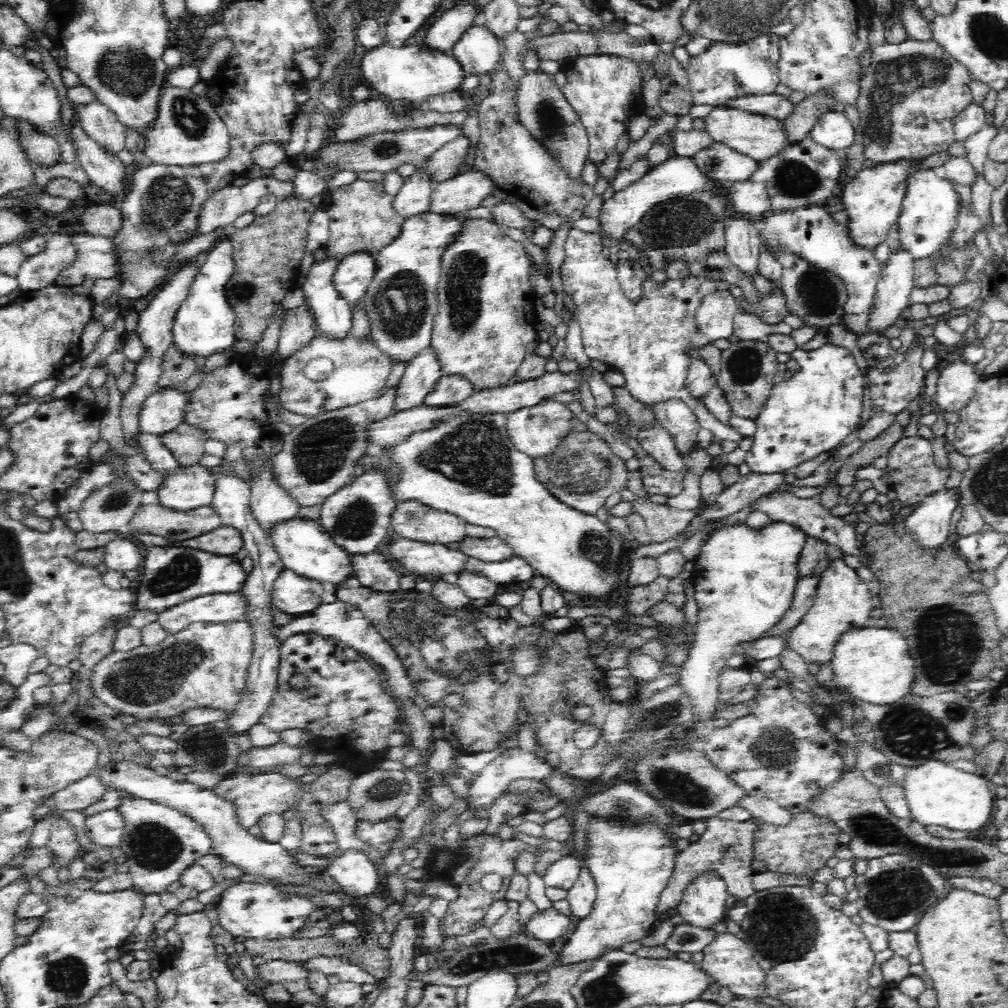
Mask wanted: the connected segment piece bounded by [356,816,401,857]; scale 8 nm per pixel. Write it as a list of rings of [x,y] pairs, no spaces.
[[[394,816],[376,824],[358,821],[358,824],[356,824],[356,837],[366,845],[374,846],[378,852],[381,852],[383,857],[388,852],[392,836],[397,834],[400,824],[401,821]]]

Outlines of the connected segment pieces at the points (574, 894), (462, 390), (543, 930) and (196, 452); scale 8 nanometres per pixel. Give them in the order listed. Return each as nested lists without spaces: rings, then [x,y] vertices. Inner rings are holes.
[[[586,866],[582,867],[579,879],[567,890],[571,916],[579,921],[588,918],[594,910],[597,888]]]
[[[442,375],[424,398],[430,408],[455,407],[474,394],[474,387],[462,377]]]
[[[550,907],[548,910],[540,910],[531,916],[525,924],[524,931],[528,936],[550,942],[564,936],[571,927],[572,918],[560,914],[556,909]]]
[[[182,421],[172,432],[161,436],[161,439],[180,466],[191,467],[198,465],[200,458],[204,456],[204,443],[208,438],[204,431]]]

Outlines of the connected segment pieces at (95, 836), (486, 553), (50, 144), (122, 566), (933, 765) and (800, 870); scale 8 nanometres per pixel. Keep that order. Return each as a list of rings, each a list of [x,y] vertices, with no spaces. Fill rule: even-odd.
[[[106,810],[86,818],[86,836],[96,845],[111,848],[118,845],[123,835],[123,821],[117,810]]]
[[[467,536],[457,547],[464,554],[484,562],[509,561],[515,555],[513,548],[497,536],[489,539],[472,539]]]
[[[26,121],[19,122],[19,140],[27,150],[33,166],[52,165],[60,161],[60,149],[54,137],[46,137],[34,132]]]
[[[114,539],[103,546],[102,564],[106,570],[123,573],[127,570],[140,569],[142,554],[134,542],[128,539]]]
[[[927,761],[908,767],[903,789],[911,818],[923,826],[944,826],[951,830],[978,831],[987,825],[996,808],[994,787],[980,773],[956,769],[952,763]]]
[[[805,811],[794,815],[788,826],[764,824],[757,828],[753,842],[753,858],[765,861],[767,870],[770,872],[795,874],[812,879],[816,872],[824,868],[826,862],[834,857],[834,852],[841,846],[838,840],[841,833],[842,831],[834,825],[834,822]]]

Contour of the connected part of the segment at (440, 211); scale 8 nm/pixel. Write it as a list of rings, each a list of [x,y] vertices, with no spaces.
[[[476,169],[433,182],[431,204],[427,212],[460,221],[462,214],[480,207],[480,203],[491,195],[493,187],[492,181]]]

